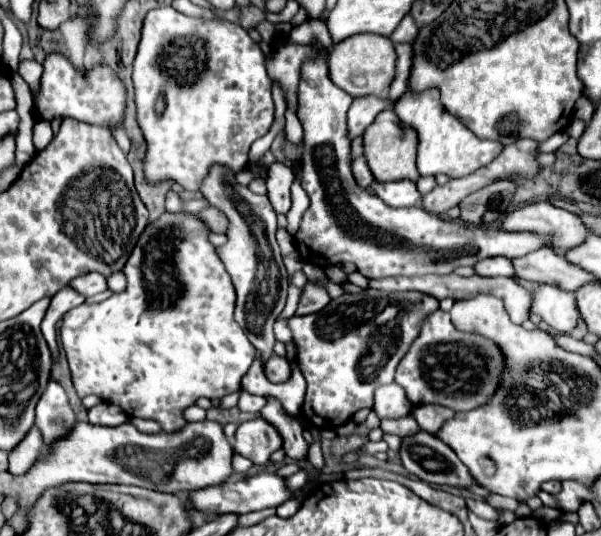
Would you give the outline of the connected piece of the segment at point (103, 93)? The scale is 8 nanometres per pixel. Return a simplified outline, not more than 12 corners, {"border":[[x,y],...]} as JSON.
{"border":[[45,58],[35,118],[121,124],[125,86],[107,66],[81,76]]}

